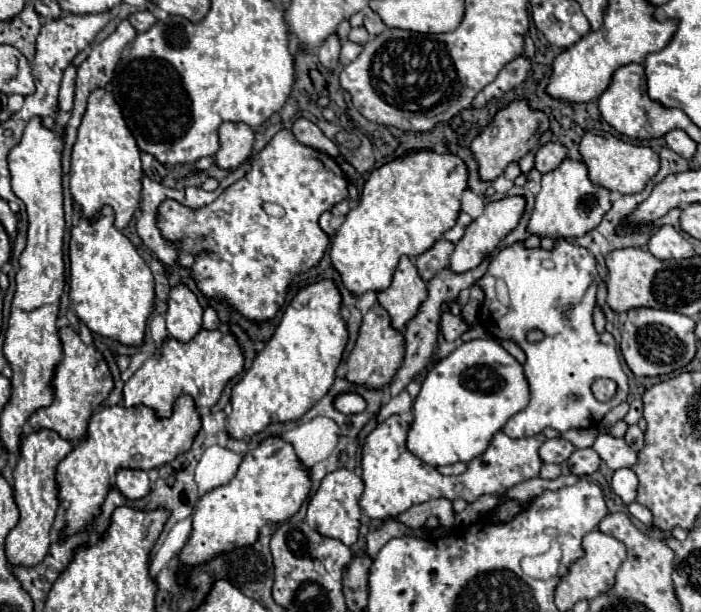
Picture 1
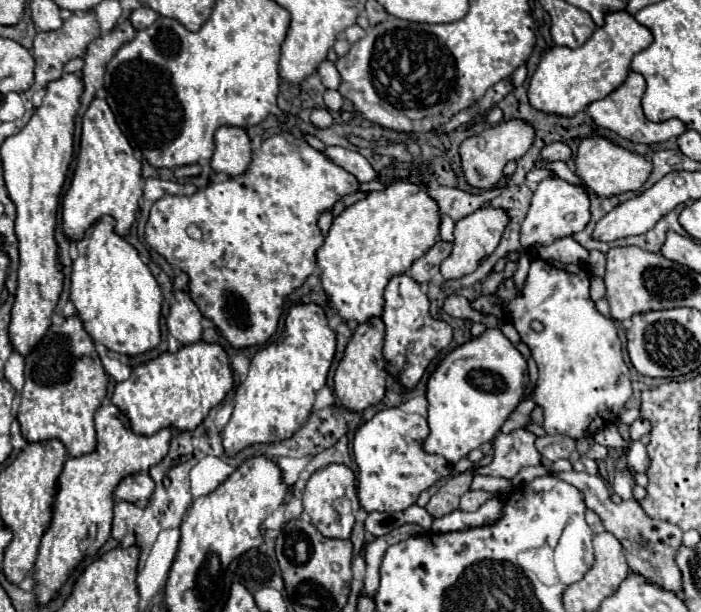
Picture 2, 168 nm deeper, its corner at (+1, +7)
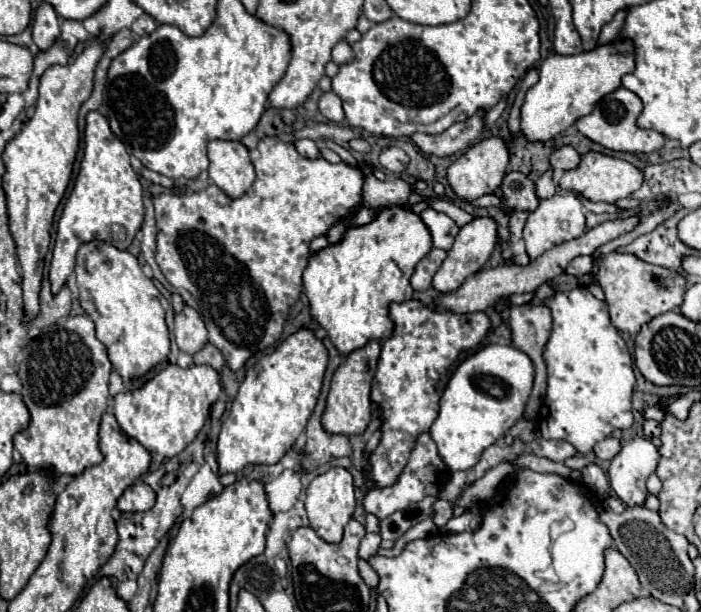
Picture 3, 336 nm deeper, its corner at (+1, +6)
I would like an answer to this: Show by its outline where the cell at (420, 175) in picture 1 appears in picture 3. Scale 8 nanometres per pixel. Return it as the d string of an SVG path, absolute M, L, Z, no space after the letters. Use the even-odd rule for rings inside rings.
M386 207L380 209L376 221L372 221L370 225L348 229L342 243L328 245L318 255L310 257L304 271L304 291L310 301L310 317L326 331L340 357L350 355L352 351L364 347L368 341L384 341L392 337L394 323L388 315L388 309L392 303L402 303L406 299L410 277L418 261L426 257L430 249L430 231L416 213L408 211L406 207Z

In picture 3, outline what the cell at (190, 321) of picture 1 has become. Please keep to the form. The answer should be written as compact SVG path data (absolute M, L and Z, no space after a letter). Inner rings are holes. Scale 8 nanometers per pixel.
M184 307L182 313L174 319L174 337L180 347L180 351L194 355L208 343L208 331L204 327L204 321L192 307Z

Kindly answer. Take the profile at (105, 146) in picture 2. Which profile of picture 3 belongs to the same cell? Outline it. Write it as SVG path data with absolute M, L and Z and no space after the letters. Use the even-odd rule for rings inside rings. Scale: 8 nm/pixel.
M90 111L84 129L84 159L80 163L80 173L76 177L74 189L64 205L58 223L58 235L54 241L50 263L52 295L60 293L70 273L74 271L76 251L80 245L90 241L102 241L124 251L134 241L136 231L142 227L142 223L144 223L142 185L138 181L136 171L130 165L126 147L112 133L108 119L98 111Z

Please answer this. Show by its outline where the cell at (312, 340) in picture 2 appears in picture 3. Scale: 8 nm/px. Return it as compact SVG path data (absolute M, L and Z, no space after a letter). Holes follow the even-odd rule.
M304 329L290 335L274 353L264 355L246 371L230 415L222 421L218 435L216 461L220 475L238 473L246 465L274 465L292 449L306 427L310 411L314 411L326 363L328 353L322 341Z

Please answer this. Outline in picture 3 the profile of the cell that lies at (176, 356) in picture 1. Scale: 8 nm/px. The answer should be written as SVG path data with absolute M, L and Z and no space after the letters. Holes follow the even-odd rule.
M170 365L152 377L142 389L116 395L112 413L128 437L136 439L152 455L170 459L196 439L220 393L220 375L212 367L194 365L190 369L180 369L178 365Z

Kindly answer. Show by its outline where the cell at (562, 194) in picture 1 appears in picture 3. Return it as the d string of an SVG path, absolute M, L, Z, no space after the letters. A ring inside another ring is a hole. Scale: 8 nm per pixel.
M556 193L554 197L540 201L538 209L528 215L528 221L524 227L526 253L534 261L536 257L540 257L550 247L556 247L564 241L572 241L572 239L580 237L582 233L584 233L584 211L582 211L580 199L574 197L572 193Z

